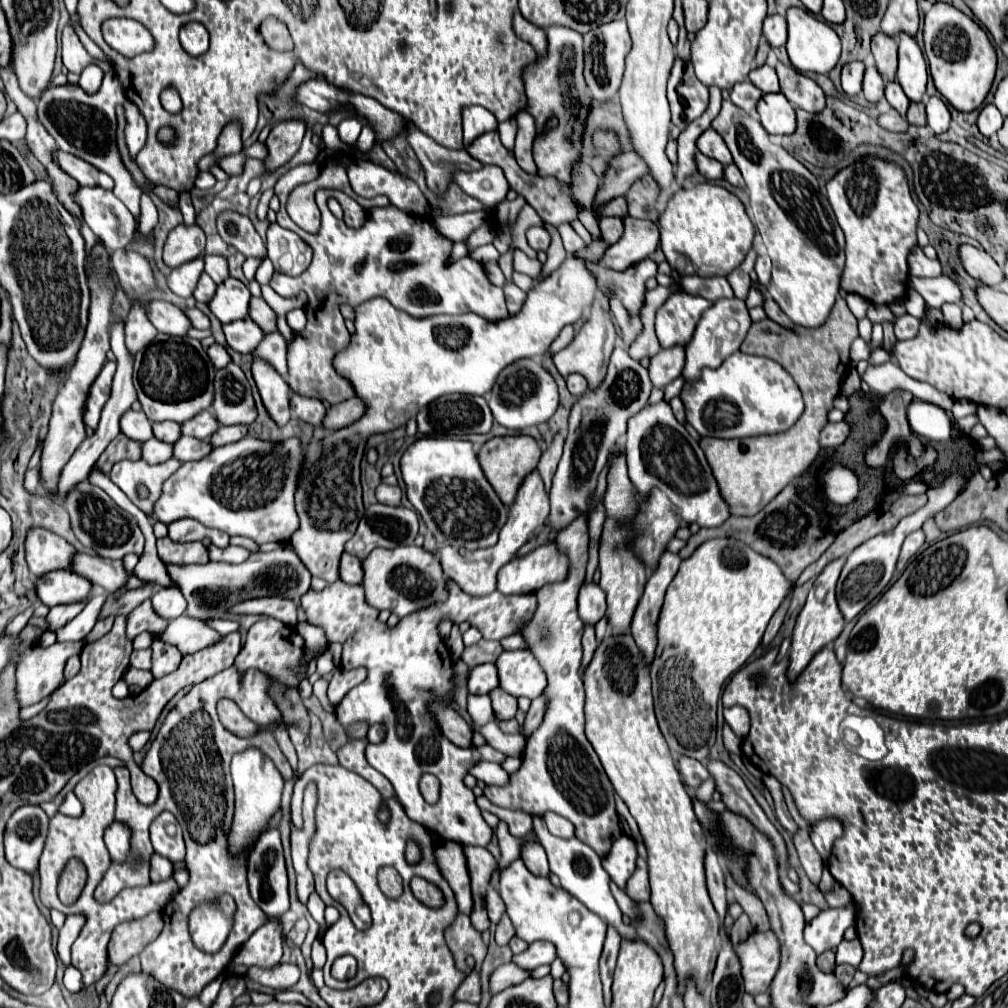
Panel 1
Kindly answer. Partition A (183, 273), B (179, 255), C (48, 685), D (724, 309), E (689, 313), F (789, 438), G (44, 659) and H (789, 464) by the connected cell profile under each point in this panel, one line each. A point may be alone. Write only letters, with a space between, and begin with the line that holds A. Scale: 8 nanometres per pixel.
A
B
C G
D
E
F H

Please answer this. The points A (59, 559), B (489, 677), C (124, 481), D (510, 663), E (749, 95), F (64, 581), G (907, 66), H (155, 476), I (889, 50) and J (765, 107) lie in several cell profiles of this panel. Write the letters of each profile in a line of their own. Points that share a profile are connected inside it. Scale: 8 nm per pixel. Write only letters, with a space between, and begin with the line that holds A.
A
B
C H
D
E
F
G
I
J

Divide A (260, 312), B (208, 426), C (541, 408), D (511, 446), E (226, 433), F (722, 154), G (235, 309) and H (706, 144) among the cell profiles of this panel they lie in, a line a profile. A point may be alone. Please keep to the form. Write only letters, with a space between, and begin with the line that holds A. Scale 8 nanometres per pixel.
A
B
C
D
E
F H
G

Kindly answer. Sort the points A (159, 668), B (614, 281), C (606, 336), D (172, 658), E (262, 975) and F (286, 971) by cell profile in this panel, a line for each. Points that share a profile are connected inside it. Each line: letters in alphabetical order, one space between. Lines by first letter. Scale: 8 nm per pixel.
A D
B
C
E F

